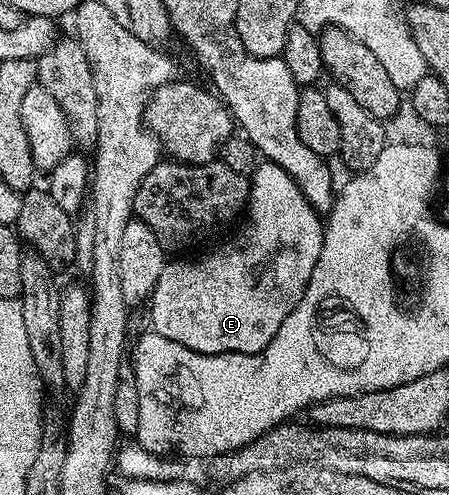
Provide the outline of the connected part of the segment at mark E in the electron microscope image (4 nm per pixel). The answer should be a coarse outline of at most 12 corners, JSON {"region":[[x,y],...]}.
{"region":[[279,164],[245,234],[166,261],[152,333],[258,354],[305,294],[322,219]]}

